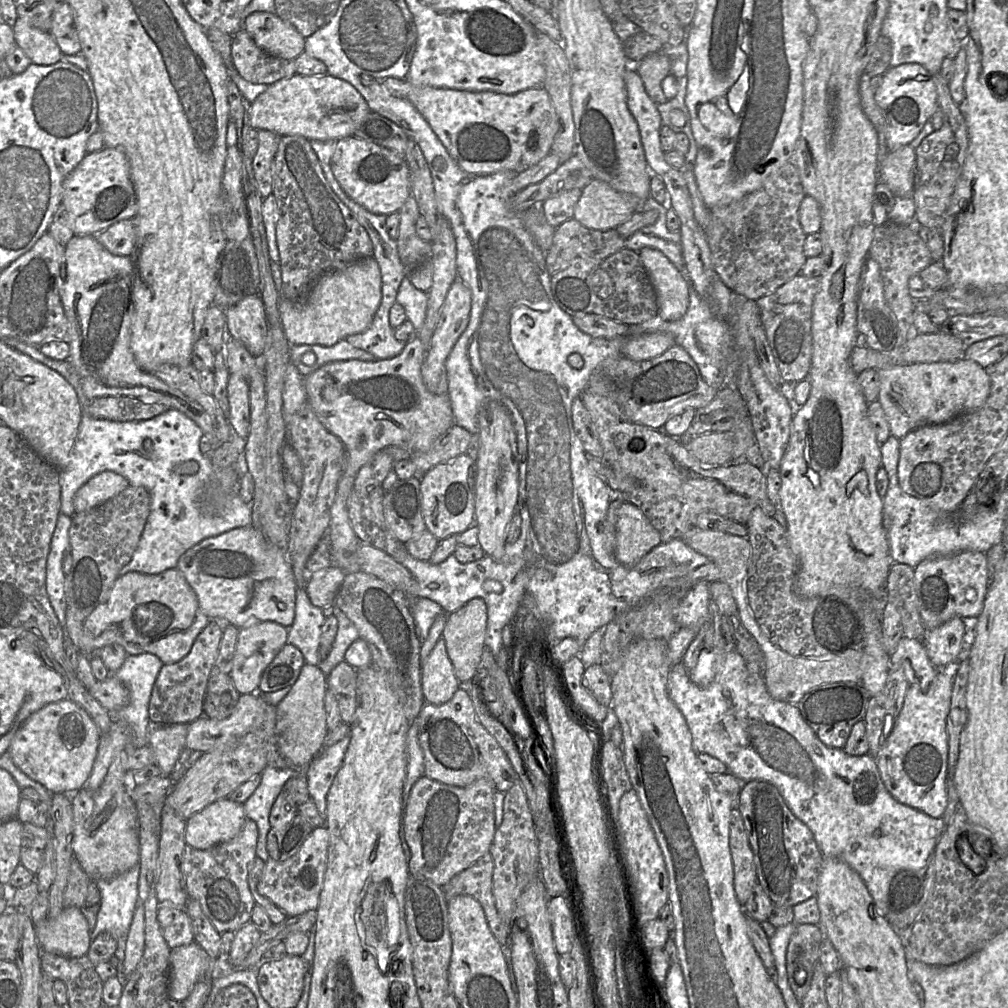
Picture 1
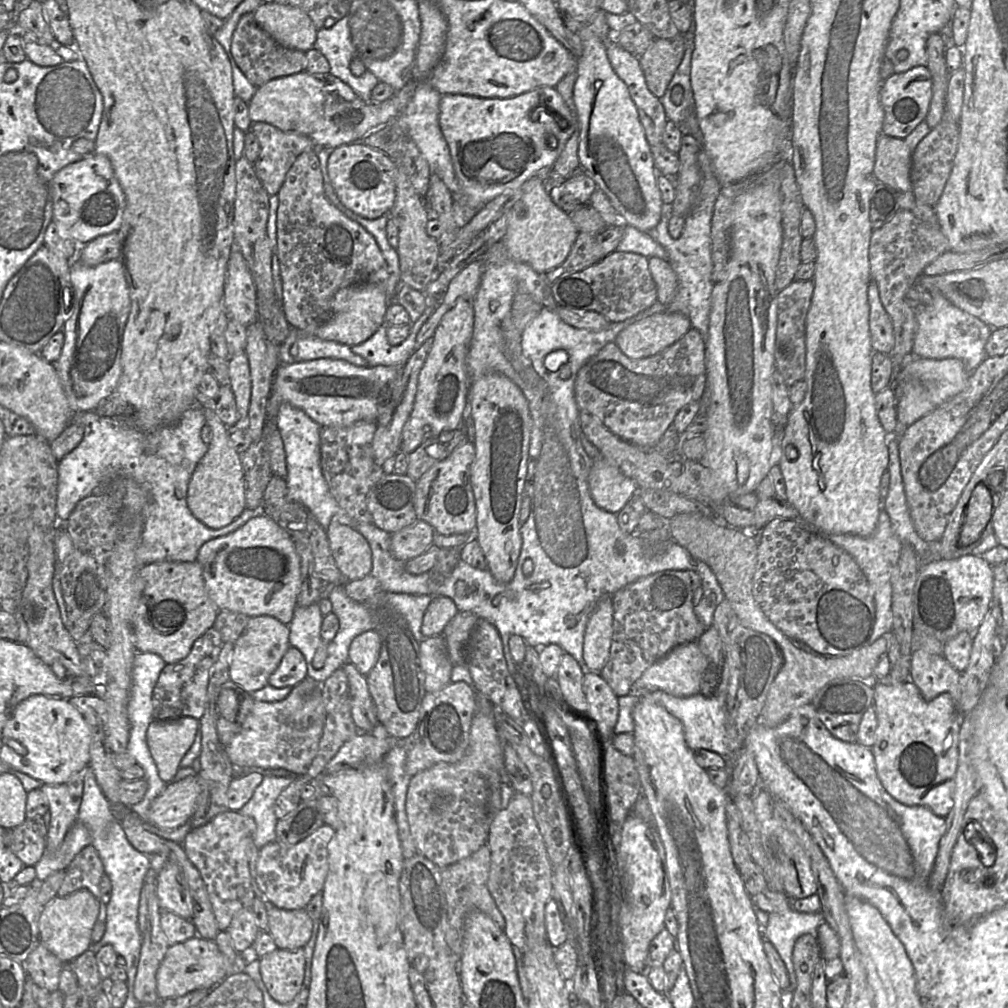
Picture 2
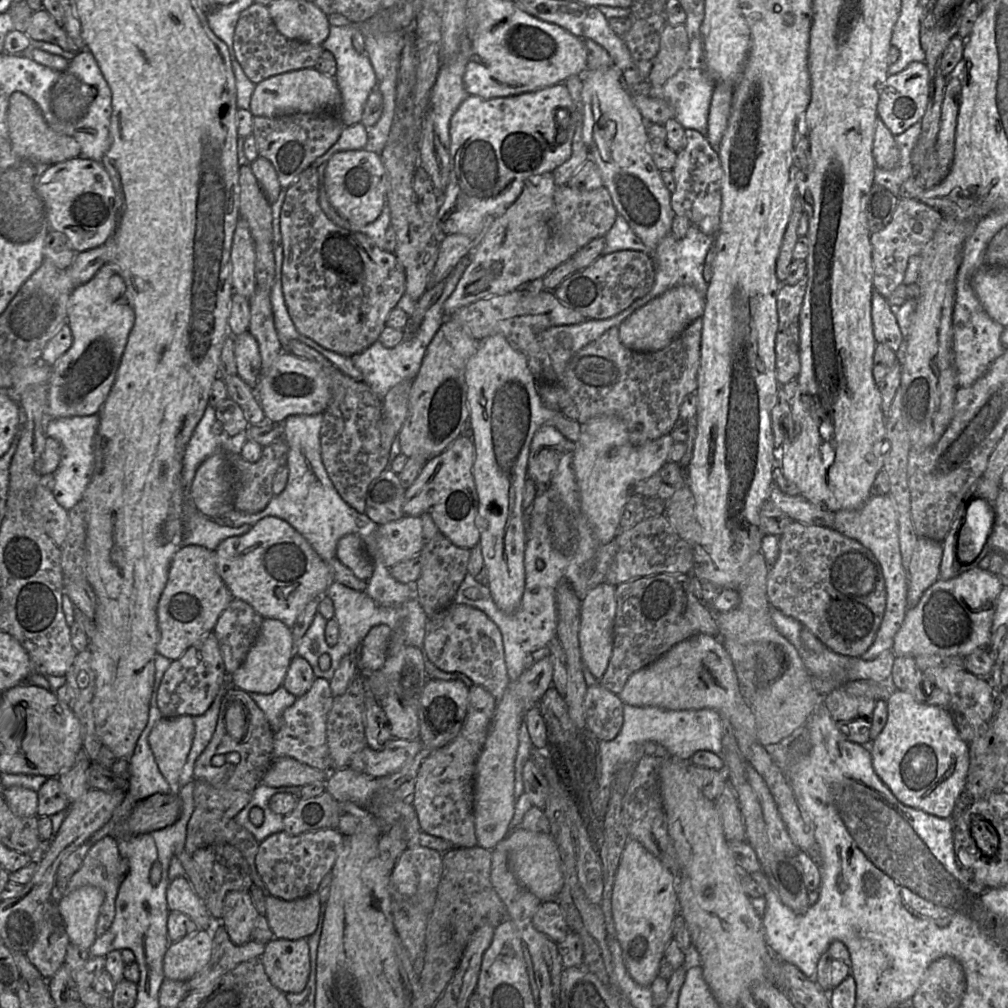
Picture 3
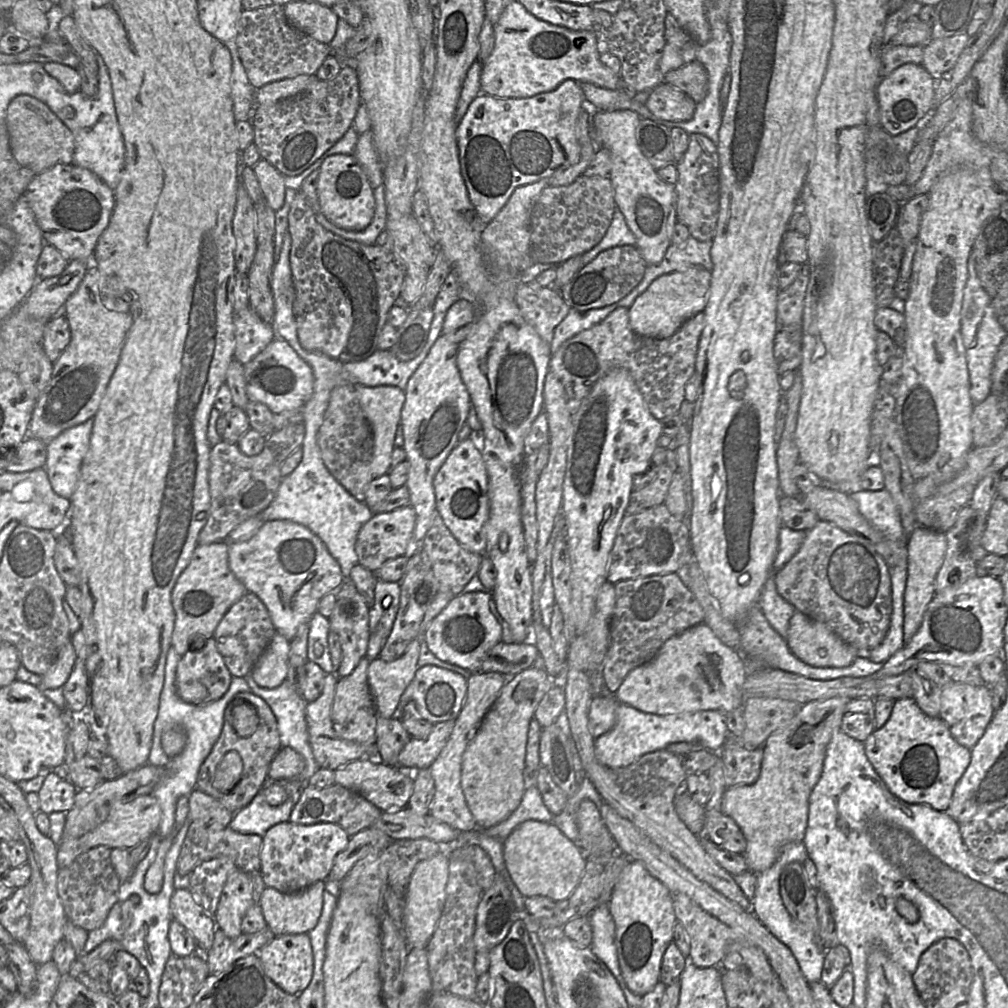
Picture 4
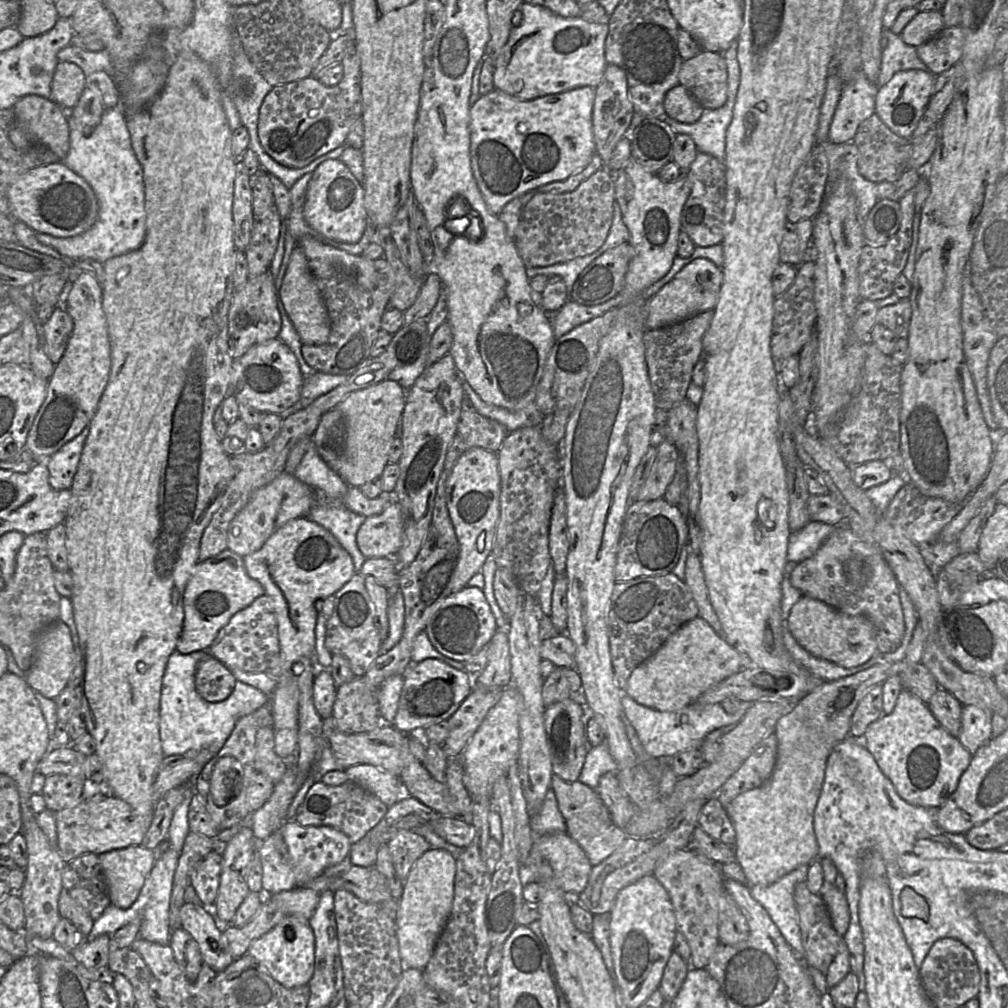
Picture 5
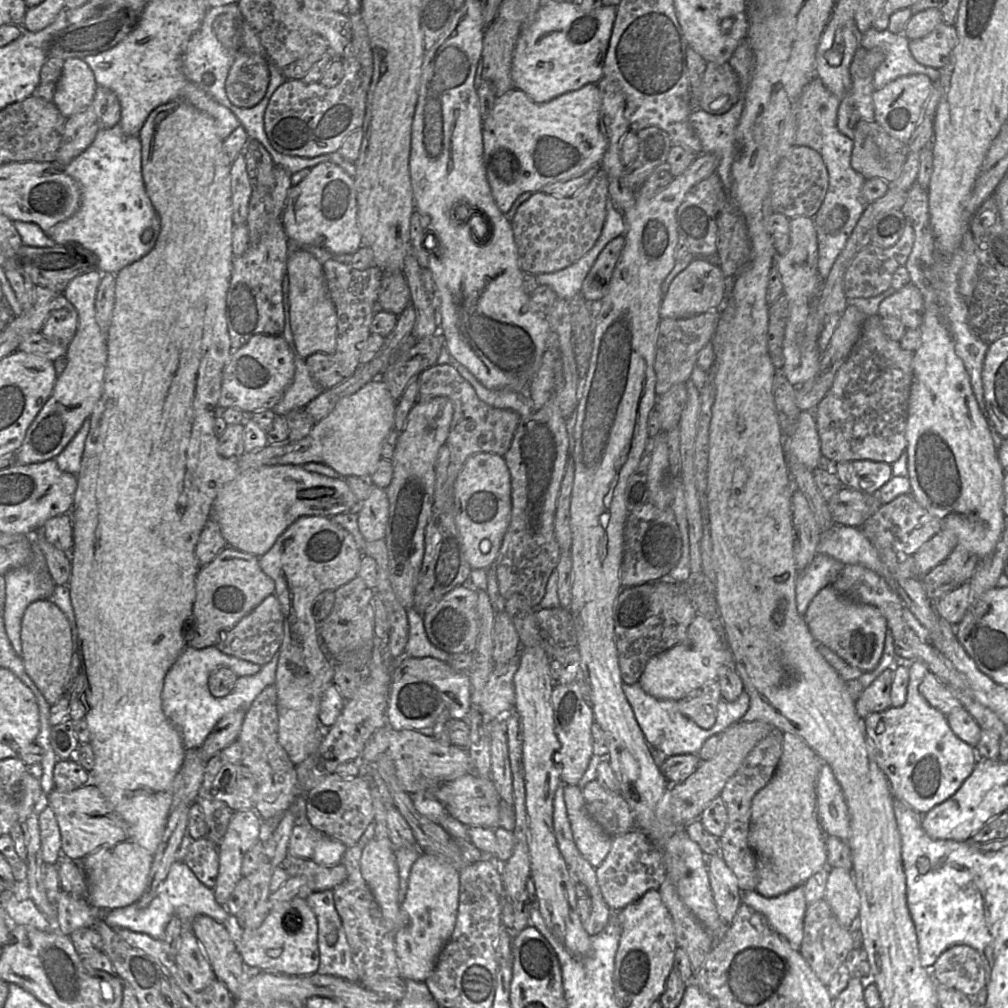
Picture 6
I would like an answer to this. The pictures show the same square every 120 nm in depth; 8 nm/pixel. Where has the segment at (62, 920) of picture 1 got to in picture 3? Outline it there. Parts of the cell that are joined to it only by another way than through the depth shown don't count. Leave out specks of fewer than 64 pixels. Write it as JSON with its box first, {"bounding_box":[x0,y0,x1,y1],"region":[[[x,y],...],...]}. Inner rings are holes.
{"bounding_box":[56,886,103,950],"region":[[[83,886],[56,901],[71,944],[83,950],[92,946],[102,903],[103,893],[93,886]]]}

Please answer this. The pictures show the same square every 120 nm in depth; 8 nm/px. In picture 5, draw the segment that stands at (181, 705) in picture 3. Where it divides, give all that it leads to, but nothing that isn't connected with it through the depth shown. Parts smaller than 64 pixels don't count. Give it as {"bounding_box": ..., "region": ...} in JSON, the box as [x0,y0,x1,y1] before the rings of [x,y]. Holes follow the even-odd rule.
{"bounding_box":[196,654,236,702],"region":[[[212,654],[197,665],[196,689],[209,702],[225,700],[233,691],[235,682],[236,679],[230,669]]]}

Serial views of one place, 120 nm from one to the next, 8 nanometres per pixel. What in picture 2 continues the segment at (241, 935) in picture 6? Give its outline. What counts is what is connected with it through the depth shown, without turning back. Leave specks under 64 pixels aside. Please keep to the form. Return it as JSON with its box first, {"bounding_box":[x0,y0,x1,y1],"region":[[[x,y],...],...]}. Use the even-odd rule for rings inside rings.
{"bounding_box":[259,948,305,1004],"region":[[[304,948],[276,950],[259,958],[259,972],[271,997],[280,1004],[293,1001],[305,975]]]}

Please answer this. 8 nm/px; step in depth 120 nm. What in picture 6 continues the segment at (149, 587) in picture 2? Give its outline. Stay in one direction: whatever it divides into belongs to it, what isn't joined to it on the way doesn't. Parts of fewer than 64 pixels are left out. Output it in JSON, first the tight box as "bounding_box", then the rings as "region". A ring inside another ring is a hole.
{"bounding_box":[186,546,275,646],"region":[[[231,546],[224,547],[196,576],[196,596],[192,610],[194,636],[186,634],[187,646],[216,646],[223,635],[266,597],[275,594],[275,582],[261,568],[259,557]]]}

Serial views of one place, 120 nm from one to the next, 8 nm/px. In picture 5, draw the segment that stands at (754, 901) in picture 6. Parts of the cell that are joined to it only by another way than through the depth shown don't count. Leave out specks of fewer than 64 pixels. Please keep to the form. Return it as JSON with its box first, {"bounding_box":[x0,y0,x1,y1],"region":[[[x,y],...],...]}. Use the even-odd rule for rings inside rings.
{"bounding_box":[750,864,809,961],"region":[[[803,864],[780,878],[778,881],[769,885],[754,885],[750,888],[750,893],[769,914],[773,923],[777,926],[794,954],[804,961],[804,948],[801,939],[801,930],[799,926],[799,916],[794,902],[794,888],[797,883],[805,882],[807,879],[809,865]]]}

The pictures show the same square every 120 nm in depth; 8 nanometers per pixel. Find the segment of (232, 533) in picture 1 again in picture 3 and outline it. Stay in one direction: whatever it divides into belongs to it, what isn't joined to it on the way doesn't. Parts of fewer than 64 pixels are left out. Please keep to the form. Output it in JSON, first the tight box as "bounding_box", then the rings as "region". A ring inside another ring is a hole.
{"bounding_box":[215,516,334,628],"region":[[[274,516],[260,519],[245,534],[223,540],[215,553],[218,572],[233,597],[250,604],[263,618],[278,619],[290,628],[304,606],[316,597],[325,596],[334,582],[330,567],[307,540],[288,522]]]}

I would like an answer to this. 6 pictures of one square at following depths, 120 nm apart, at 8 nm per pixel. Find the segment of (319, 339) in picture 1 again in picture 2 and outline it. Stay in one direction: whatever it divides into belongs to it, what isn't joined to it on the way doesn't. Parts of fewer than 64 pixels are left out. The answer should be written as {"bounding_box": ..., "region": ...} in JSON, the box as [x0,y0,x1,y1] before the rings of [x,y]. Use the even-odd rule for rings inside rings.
{"bounding_box":[313,284,389,346],"region":[[[358,284],[340,289],[332,300],[329,320],[318,326],[313,335],[322,340],[354,346],[369,339],[385,322],[389,296],[376,284]]]}

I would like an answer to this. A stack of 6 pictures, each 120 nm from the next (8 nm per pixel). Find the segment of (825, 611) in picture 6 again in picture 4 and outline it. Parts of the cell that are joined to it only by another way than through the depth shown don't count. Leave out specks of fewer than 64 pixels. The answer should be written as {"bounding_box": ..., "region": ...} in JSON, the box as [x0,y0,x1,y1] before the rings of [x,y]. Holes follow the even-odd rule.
{"bounding_box":[787,609,858,667],"region":[[[797,609],[789,622],[787,643],[799,659],[816,667],[847,667],[858,657],[856,649],[844,642],[826,624],[810,618]]]}

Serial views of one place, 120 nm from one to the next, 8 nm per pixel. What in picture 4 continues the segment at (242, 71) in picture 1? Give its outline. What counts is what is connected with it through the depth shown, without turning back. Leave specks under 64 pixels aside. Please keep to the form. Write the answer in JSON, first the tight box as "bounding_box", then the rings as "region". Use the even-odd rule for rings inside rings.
{"bounding_box":[236,4,332,89],"region":[[[279,4],[243,9],[238,22],[236,44],[248,80],[255,89],[272,81],[292,78],[301,74],[315,75],[327,56],[332,53],[329,44],[319,42],[292,27],[286,20],[283,5]]]}

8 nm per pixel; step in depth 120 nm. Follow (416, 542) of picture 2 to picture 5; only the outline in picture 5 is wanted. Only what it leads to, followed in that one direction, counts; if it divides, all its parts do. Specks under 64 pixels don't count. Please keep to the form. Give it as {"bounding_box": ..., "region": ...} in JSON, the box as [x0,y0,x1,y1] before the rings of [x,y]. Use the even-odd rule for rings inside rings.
{"bounding_box":[357,503,404,558],"region":[[[392,503],[380,514],[366,517],[357,530],[357,546],[366,558],[395,556],[402,544],[404,526],[401,505]]]}

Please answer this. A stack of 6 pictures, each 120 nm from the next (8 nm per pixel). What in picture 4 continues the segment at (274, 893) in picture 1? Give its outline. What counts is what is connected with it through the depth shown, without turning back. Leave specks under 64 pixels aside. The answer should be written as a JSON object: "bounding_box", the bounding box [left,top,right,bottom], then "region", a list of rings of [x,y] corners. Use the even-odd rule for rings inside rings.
{"bounding_box":[260,820,349,893],"region":[[[288,820],[272,826],[262,837],[260,851],[264,884],[282,893],[294,893],[320,880],[325,881],[335,857],[347,847],[349,839],[346,831],[335,823],[303,825]]]}

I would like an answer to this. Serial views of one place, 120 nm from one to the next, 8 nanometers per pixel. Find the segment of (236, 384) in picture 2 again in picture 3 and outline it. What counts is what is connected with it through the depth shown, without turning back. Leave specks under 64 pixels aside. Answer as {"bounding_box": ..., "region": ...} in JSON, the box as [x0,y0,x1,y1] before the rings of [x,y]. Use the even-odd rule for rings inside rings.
{"bounding_box":[234,330,261,388],"region":[[[249,330],[234,337],[234,351],[237,376],[249,387],[255,388],[259,381],[261,355],[257,340]]]}

